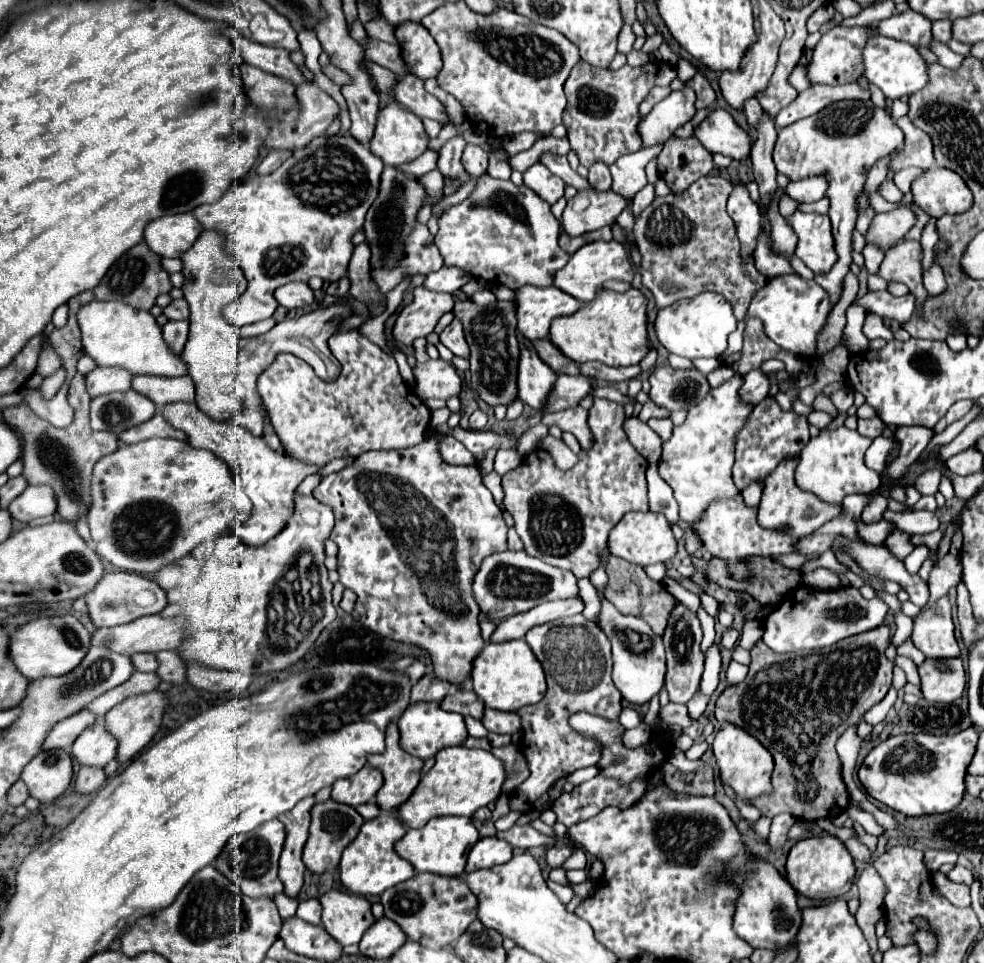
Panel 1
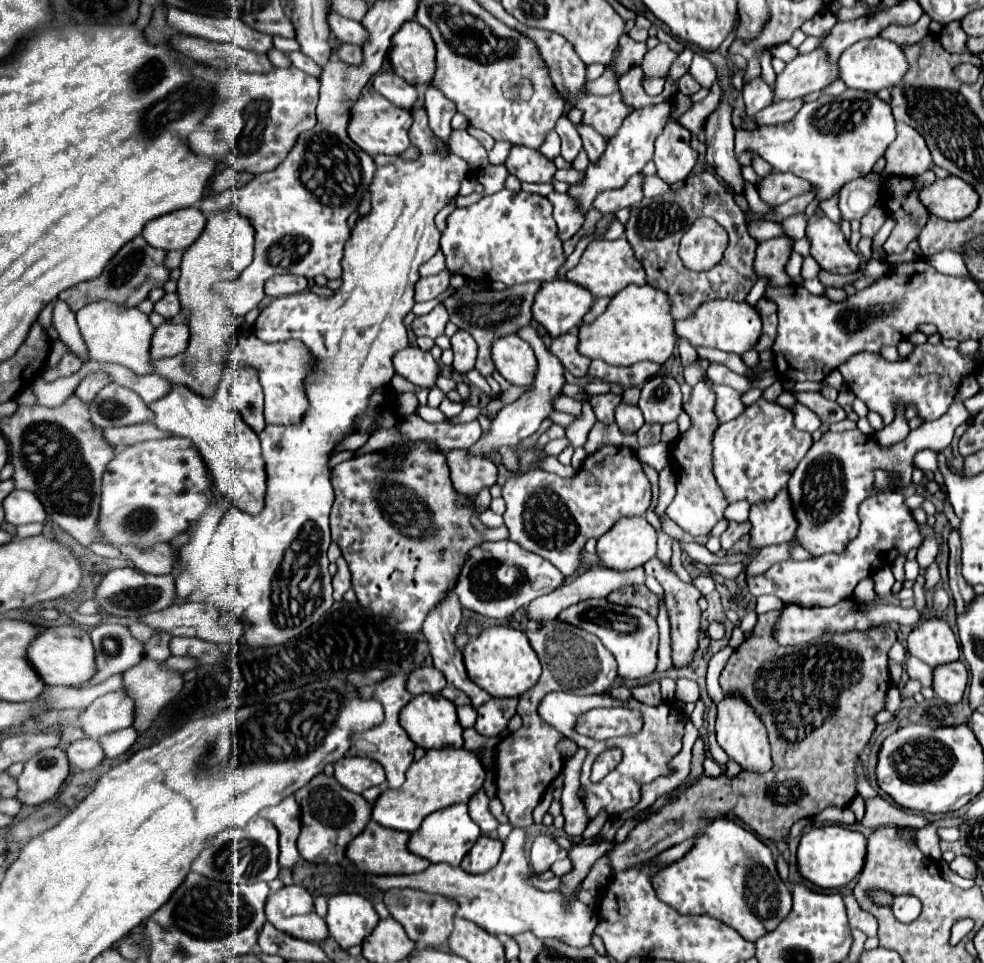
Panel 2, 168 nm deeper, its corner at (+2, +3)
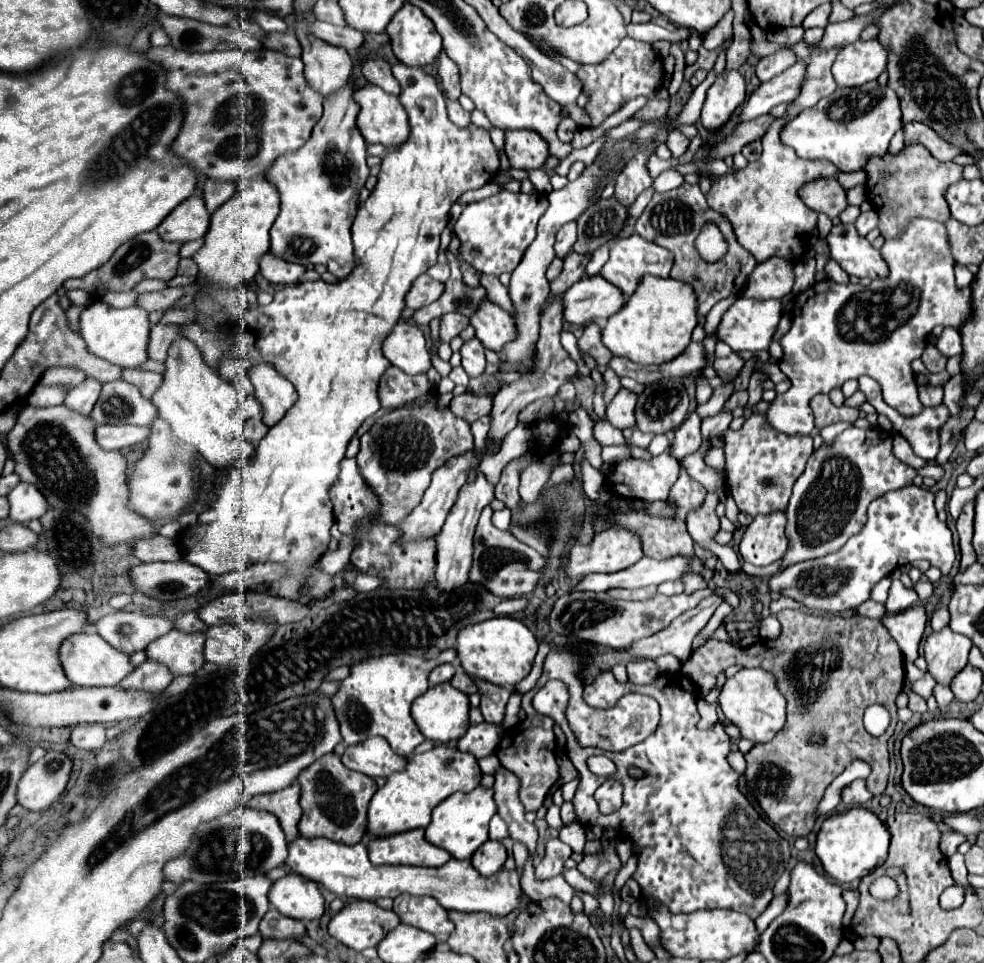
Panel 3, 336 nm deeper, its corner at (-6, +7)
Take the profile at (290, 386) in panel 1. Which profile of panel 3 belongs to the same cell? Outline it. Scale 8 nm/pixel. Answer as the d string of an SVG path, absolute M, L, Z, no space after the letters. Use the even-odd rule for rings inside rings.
M254 365L248 377L254 385L254 395L264 407L264 423L274 427L296 403L296 389L292 389L292 383L280 377L272 365Z

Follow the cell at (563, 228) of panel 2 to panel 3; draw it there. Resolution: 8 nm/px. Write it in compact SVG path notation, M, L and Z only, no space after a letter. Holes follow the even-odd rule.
M570 223L570 225L564 225L558 235L556 235L556 257L564 259L570 251L572 251L572 245L576 243L576 223Z

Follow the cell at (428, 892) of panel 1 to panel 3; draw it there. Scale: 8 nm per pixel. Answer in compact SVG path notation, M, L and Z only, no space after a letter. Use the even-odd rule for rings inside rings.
M400 895L394 899L394 911L402 923L414 925L432 935L446 937L454 929L452 921L448 919L448 911L432 897Z

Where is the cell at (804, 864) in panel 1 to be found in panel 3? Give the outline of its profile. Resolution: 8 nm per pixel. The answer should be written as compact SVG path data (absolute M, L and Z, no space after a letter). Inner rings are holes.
M848 809L842 813L830 815L816 837L816 855L824 867L824 871L836 879L838 883L852 883L868 875L874 867L882 865L888 855L890 833L886 825L866 809Z

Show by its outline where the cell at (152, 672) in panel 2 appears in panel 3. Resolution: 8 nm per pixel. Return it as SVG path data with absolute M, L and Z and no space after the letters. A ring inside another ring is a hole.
M172 629L170 633L152 641L146 647L146 657L150 661L160 661L170 669L174 677L194 675L204 665L204 633L182 633Z

